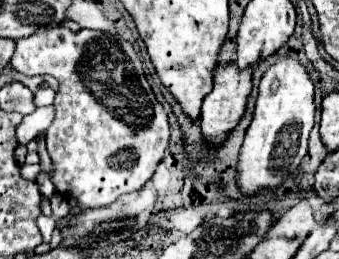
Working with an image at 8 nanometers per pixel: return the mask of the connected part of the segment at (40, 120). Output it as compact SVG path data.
M46 106L46 108L36 108L34 112L26 114L20 122L20 126L16 128L16 136L20 144L28 144L32 138L36 138L38 134L42 134L54 120L54 108Z

